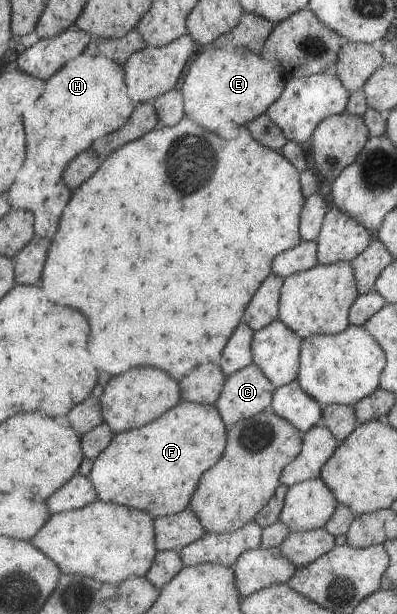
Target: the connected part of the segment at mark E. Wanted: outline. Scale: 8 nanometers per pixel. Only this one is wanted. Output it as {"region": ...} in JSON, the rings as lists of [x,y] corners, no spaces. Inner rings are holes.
{"region":[[[211,44],[206,45],[204,51],[190,63],[180,85],[184,116],[198,123],[203,129],[218,135],[220,139],[228,141],[232,139],[236,129],[265,114],[266,109],[280,97],[286,78],[284,67],[274,59],[262,59],[260,54],[255,55],[241,46],[216,48]]]}

